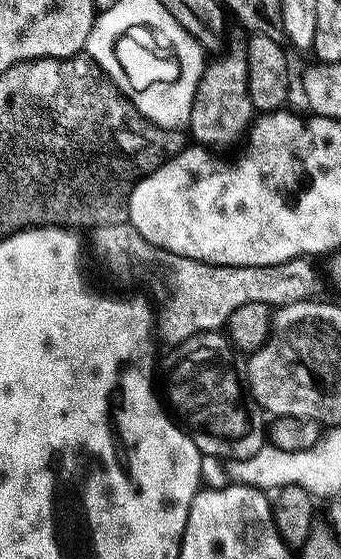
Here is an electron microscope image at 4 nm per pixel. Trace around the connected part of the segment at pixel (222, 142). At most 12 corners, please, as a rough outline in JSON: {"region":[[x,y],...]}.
{"region":[[222,54],[197,86],[194,144],[225,147],[255,119],[244,54]]}

